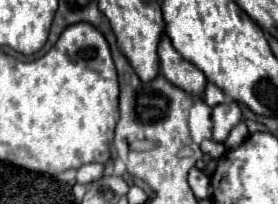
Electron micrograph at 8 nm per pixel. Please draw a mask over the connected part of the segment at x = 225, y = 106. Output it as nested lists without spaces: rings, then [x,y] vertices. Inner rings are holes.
[[[227,100],[227,102],[217,104],[213,108],[211,120],[213,120],[213,136],[211,136],[211,140],[213,142],[225,142],[229,132],[241,122],[241,110],[233,100]]]

